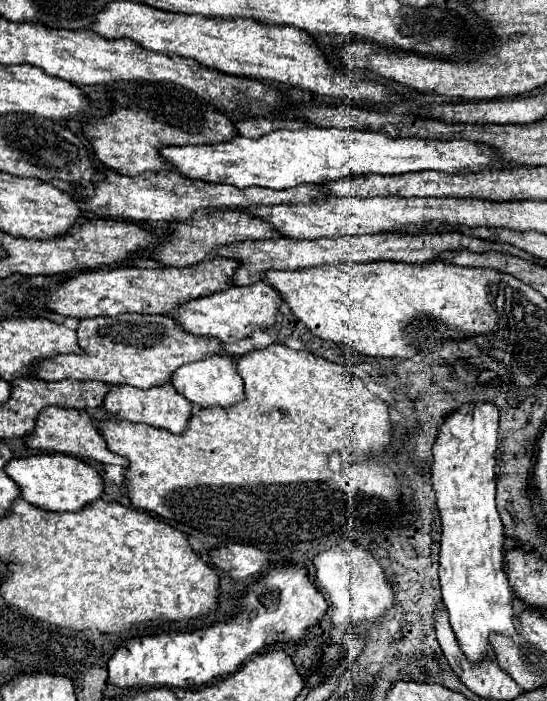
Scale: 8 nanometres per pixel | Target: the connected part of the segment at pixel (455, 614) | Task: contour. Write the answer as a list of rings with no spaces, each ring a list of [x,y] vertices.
[[[471,402],[459,406],[439,426],[437,440],[431,448],[431,482],[437,496],[437,508],[441,516],[441,564],[439,582],[443,592],[443,604],[451,618],[451,628],[471,662],[487,658],[491,648],[489,634],[513,634],[513,610],[511,610],[511,586],[503,570],[503,524],[495,508],[495,450],[497,450],[497,422],[499,410],[491,402]]]

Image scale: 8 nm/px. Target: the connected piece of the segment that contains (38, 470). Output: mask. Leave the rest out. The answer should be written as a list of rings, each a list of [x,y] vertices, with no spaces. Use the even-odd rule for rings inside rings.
[[[37,454],[27,458],[13,458],[11,462],[7,462],[5,472],[19,486],[23,500],[51,512],[75,512],[103,496],[103,480],[97,470],[67,454]]]

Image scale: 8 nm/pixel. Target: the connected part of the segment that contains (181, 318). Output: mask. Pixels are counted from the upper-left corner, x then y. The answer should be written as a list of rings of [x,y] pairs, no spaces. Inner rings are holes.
[[[255,282],[251,286],[229,286],[227,290],[201,296],[181,304],[169,316],[189,334],[217,338],[221,342],[237,342],[259,328],[267,328],[277,320],[277,308],[283,304],[283,298],[267,282]]]

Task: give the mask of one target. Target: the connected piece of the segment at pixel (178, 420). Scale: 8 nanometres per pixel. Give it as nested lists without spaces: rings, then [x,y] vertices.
[[[163,384],[163,386],[155,386],[147,390],[137,390],[133,386],[111,386],[105,396],[103,406],[113,418],[119,418],[119,420],[125,418],[129,422],[141,422],[153,428],[165,428],[173,434],[183,432],[193,414],[191,402],[185,400],[185,396],[181,396],[179,392],[175,392],[171,384]]]

